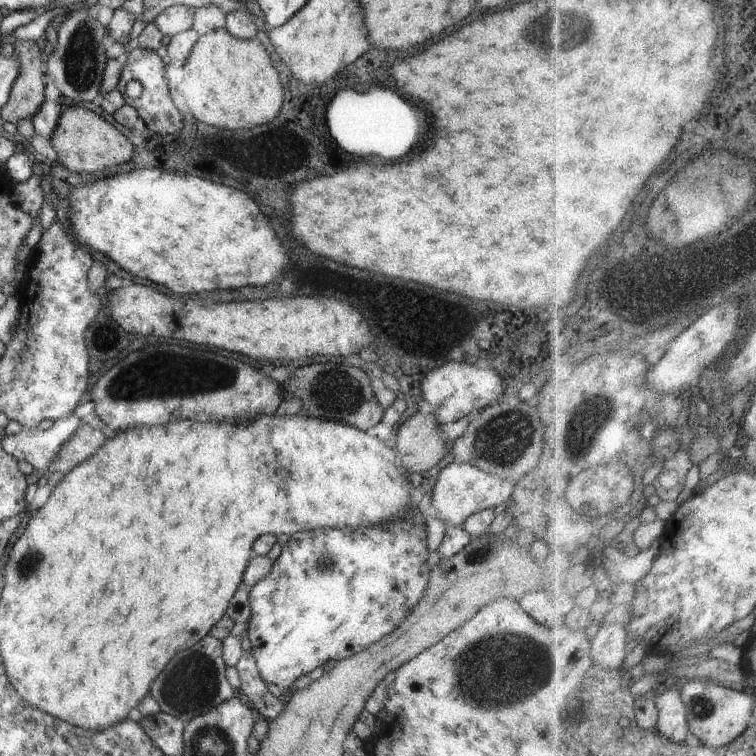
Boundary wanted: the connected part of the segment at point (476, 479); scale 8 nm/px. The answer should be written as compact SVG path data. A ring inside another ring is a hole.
M449 463L438 474L438 479L432 491L432 508L434 514L443 522L448 522L456 528L462 528L464 522L476 512L495 508L503 502L511 500L514 487L509 482L498 479L497 476L476 468L470 463Z

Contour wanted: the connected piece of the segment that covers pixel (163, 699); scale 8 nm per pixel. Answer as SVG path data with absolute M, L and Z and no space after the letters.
M208 634L198 642L196 650L188 648L186 652L178 652L176 658L170 660L166 670L160 672L150 688L150 696L159 703L162 711L187 723L235 696L237 692L229 685L225 675L227 664L224 662L222 649L222 641Z

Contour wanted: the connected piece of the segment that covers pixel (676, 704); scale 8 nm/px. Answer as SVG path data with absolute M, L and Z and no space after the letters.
M665 688L657 692L660 722L657 729L674 742L686 742L690 736L688 708L684 701L682 689Z

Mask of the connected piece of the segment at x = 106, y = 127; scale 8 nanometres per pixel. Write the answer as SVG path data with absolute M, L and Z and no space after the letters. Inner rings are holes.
M63 106L58 126L49 139L57 152L58 163L77 174L90 174L107 166L124 164L134 156L134 148L122 132L102 116L80 106Z

